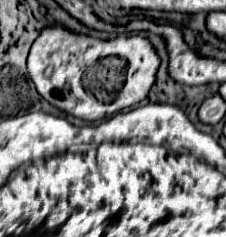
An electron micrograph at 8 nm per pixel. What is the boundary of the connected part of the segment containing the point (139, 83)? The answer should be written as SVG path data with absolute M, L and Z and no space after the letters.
M47 27L45 31L41 31L37 41L31 45L27 57L29 79L35 83L37 93L59 111L83 121L109 119L119 109L131 107L141 99L145 99L151 85L155 83L157 67L159 67L159 57L151 47L151 43L143 37L117 37L113 41L99 41L69 33L63 27Z

